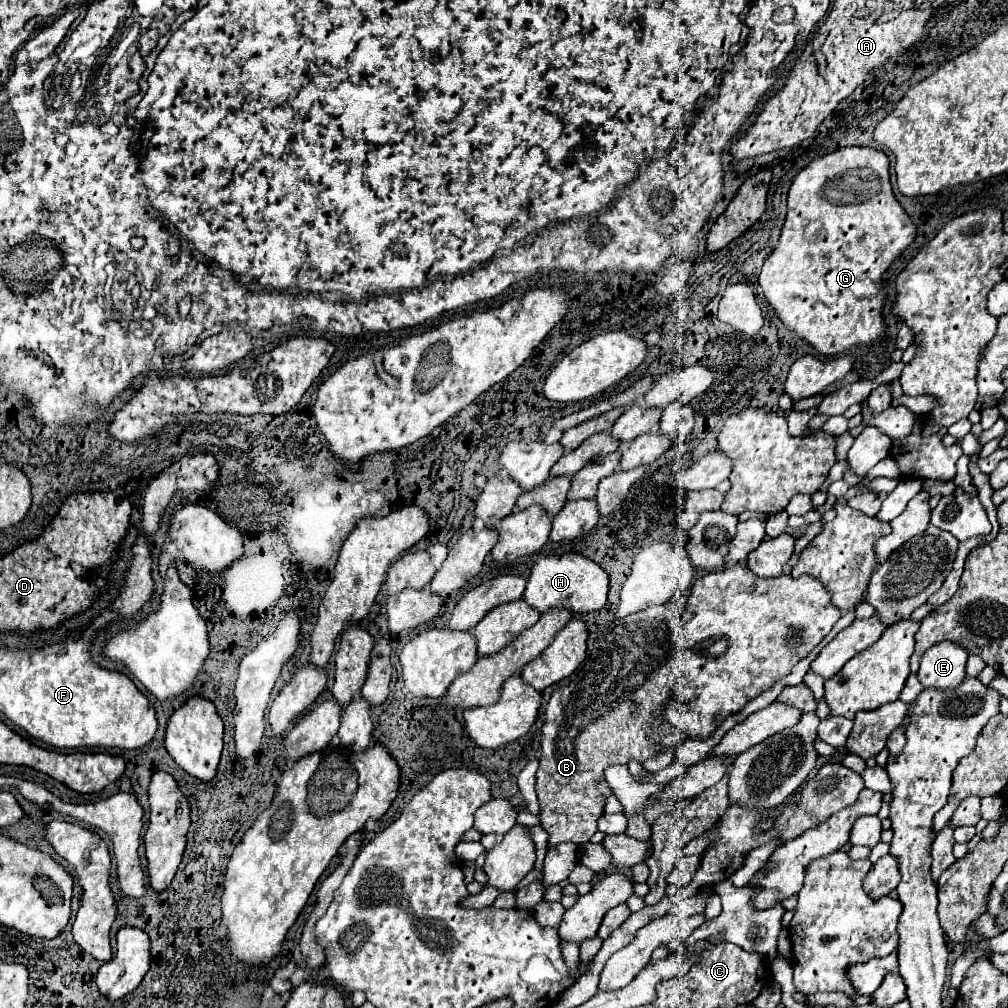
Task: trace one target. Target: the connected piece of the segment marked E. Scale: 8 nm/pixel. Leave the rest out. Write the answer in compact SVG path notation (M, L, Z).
M939 642L927 650L919 666L919 682L925 688L957 688L965 678L969 652L955 642Z

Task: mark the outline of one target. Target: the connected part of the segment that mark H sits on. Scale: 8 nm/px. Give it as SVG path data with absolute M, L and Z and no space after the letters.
M561 554L561 556L539 556L531 566L531 576L523 592L523 600L545 612L547 608L569 608L573 612L593 612L601 610L607 604L609 576L593 560L581 554Z

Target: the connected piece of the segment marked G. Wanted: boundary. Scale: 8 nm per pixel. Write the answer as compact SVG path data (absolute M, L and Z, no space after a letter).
M865 146L839 148L839 150L835 150L835 152L827 154L827 156L821 156L817 160L813 160L807 168L803 168L793 178L791 188L789 188L789 194L787 194L787 216L785 216L785 224L781 228L779 246L765 260L761 272L759 272L757 282L763 288L763 294L765 294L767 302L771 304L771 308L775 310L777 318L789 330L793 330L799 338L807 340L823 356L843 354L843 352L847 352L851 348L857 348L857 346L877 346L881 342L883 334L885 334L885 322L883 322L883 316L881 316L883 302L885 302L883 274L891 266L891 262L913 242L913 238L915 238L915 226L913 226L911 218L907 216L907 212L901 208L901 204L895 200L893 190L891 190L891 182L889 182L889 158L885 156L885 152L875 150L875 148L865 148Z

